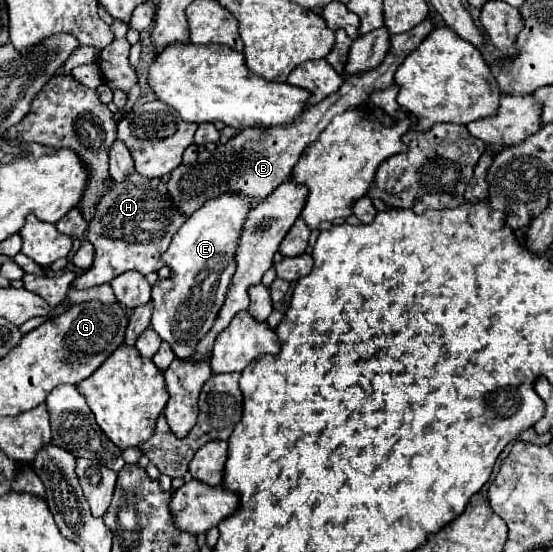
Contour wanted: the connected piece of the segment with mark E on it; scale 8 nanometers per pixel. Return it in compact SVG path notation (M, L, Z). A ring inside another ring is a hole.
M227 194L209 200L185 220L185 224L175 232L167 252L161 256L169 266L171 276L167 280L159 280L151 290L151 298L155 302L151 328L169 342L175 356L181 360L195 352L195 344L211 328L223 304L223 296L235 272L235 238L239 238L249 210L249 198L245 196Z

